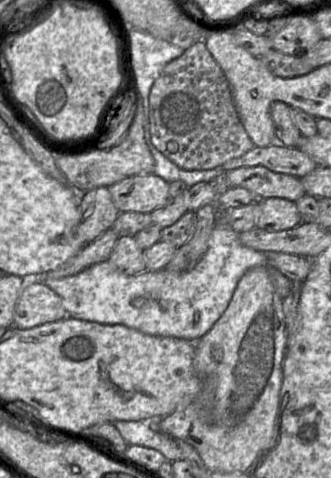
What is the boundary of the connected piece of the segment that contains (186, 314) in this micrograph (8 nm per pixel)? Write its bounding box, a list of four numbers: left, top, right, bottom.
[22,216,268,342]

